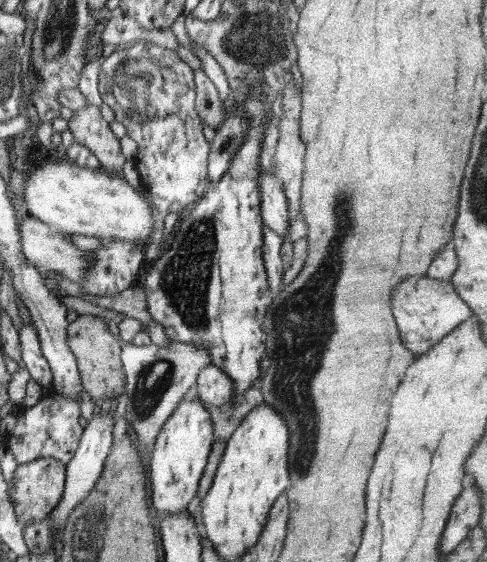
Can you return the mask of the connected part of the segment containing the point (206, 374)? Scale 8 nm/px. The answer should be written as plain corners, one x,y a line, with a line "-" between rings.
212,364
204,367
198,373
196,384
197,396
206,402
218,407
233,405
234,382
232,378

